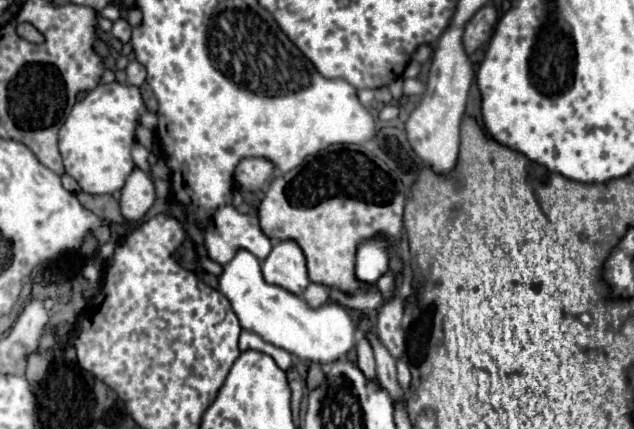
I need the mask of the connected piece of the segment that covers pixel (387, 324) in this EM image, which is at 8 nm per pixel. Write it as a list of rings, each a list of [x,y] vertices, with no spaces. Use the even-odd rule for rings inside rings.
[[[396,294],[380,306],[376,316],[376,334],[394,358],[404,354],[404,330],[402,330],[402,298]]]

